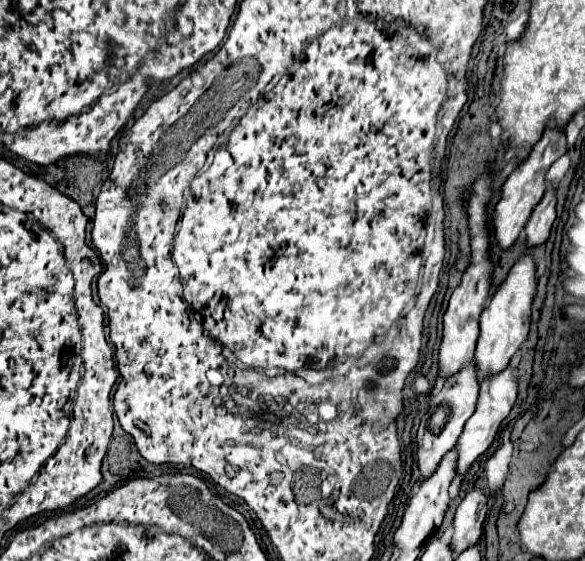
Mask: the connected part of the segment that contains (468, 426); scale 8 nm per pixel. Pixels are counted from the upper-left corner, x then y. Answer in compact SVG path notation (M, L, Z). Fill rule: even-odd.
M506 368L504 372L496 374L496 376L490 376L490 378L484 378L480 382L480 394L478 394L478 402L476 402L476 410L474 414L468 418L468 422L464 424L464 430L458 438L458 444L456 444L456 454L458 454L458 460L456 460L456 476L464 476L468 472L468 468L472 466L472 462L484 454L488 450L488 446L492 444L492 440L496 438L496 432L502 424L502 420L510 414L514 402L516 402L516 392L518 392L518 384L516 384L516 372L512 372L510 368Z

